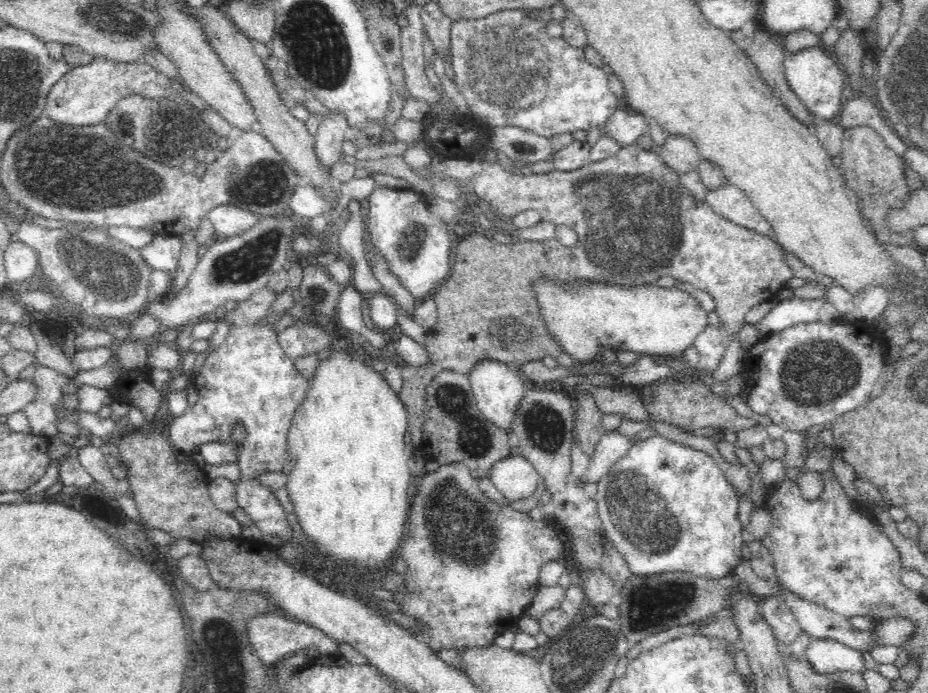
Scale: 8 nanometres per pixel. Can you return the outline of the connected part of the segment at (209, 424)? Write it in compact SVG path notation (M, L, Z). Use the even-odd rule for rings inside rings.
M270 288L266 290L266 300L256 300L256 308L248 308L248 316L242 318L223 318L229 326L226 340L220 344L216 352L208 355L200 372L193 375L194 388L198 391L198 400L195 405L189 407L182 416L174 417L169 427L169 441L178 450L184 453L194 451L194 446L208 442L230 443L236 447L238 466L242 471L242 478L236 484L236 500L239 507L248 513L255 525L263 532L278 536L284 540L292 536L292 526L286 520L286 511L278 502L275 492L269 486L259 483L258 477L265 472L280 472L282 466L289 461L287 438L289 435L292 418L296 414L298 404L302 398L306 398L306 390L310 388L309 380L296 369L290 358L284 353L284 349L278 343L278 332L273 324L263 324L266 316L274 316L272 304L276 300L275 294ZM240 421L246 429L244 442L235 442L231 438L231 428L235 422Z

